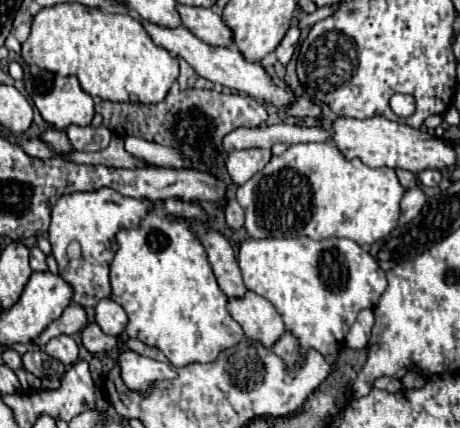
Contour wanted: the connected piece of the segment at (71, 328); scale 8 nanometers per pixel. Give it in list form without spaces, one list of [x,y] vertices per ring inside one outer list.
[[[70,305],[70,307],[62,313],[62,317],[56,319],[56,321],[52,321],[52,323],[42,331],[42,335],[40,335],[34,343],[40,345],[40,347],[44,347],[52,337],[58,337],[58,335],[62,335],[62,333],[74,335],[74,333],[78,333],[78,331],[84,327],[84,323],[86,323],[86,311],[84,311],[84,307],[80,307],[80,305]]]

